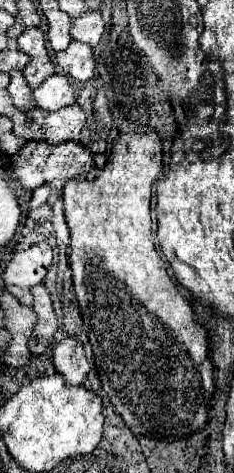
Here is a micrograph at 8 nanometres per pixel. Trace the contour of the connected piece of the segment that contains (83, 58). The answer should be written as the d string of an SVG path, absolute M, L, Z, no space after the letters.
M72 41L68 49L56 53L56 63L74 79L88 81L94 77L92 47L80 41Z

